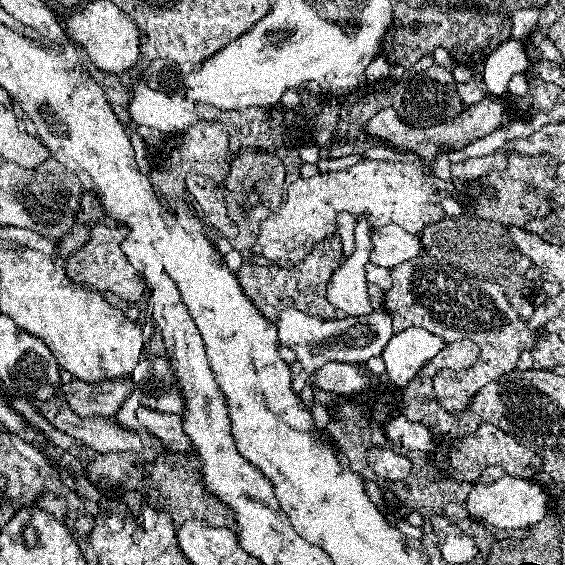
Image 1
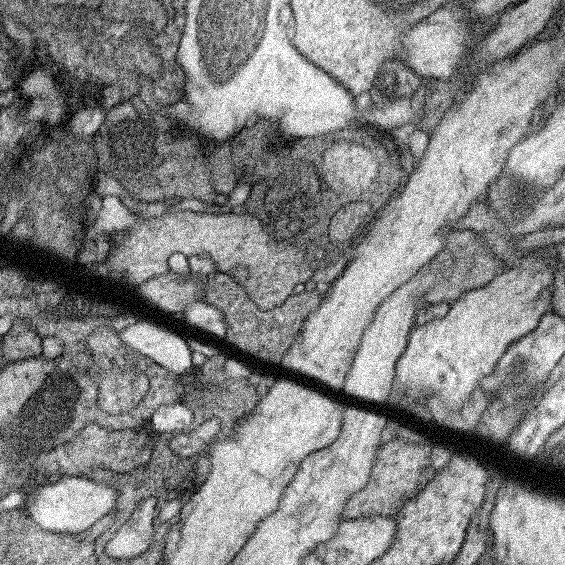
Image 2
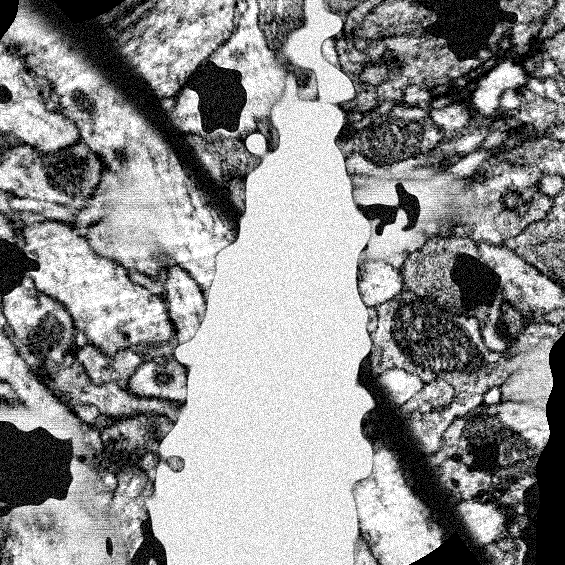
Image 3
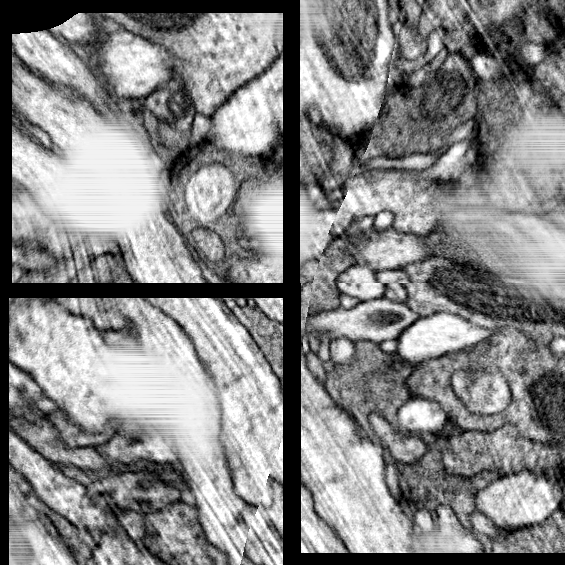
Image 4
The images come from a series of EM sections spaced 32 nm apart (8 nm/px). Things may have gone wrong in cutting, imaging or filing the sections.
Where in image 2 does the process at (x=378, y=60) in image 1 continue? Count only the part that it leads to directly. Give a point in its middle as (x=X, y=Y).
(x=180, y=111)

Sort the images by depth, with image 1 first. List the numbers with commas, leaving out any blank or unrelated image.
1, 3, 2, 4

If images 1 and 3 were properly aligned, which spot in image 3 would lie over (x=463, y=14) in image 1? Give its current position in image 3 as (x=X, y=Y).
(x=441, y=45)

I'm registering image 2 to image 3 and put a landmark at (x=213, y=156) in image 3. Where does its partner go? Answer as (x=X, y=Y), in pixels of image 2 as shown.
(x=332, y=151)

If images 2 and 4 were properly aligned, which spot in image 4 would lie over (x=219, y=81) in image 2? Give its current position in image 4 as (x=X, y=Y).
(x=353, y=75)

